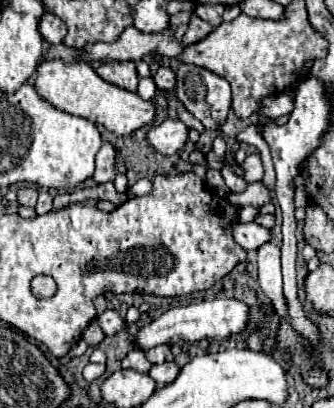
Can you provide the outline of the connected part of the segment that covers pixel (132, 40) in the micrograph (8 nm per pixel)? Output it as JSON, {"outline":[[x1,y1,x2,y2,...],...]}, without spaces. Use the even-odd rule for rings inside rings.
{"outline":[[127,27,113,43,91,43,79,49,81,59,93,61,139,61,145,55,161,55,177,59,183,51,181,41,175,37,173,29,167,27,157,35,143,35,135,27]]}

